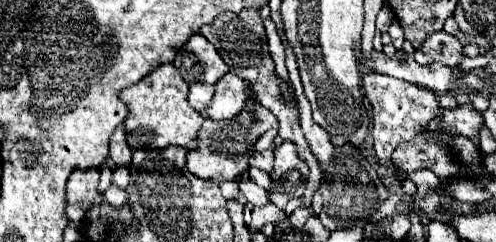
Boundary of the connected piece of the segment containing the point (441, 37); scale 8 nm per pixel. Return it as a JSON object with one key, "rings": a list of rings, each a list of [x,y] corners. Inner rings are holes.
{"rings":[[[437,32],[437,34],[429,34],[429,40],[425,40],[423,48],[415,50],[413,58],[421,66],[431,62],[441,62],[445,66],[457,68],[465,56],[463,56],[463,44],[455,36],[447,32]]]}

